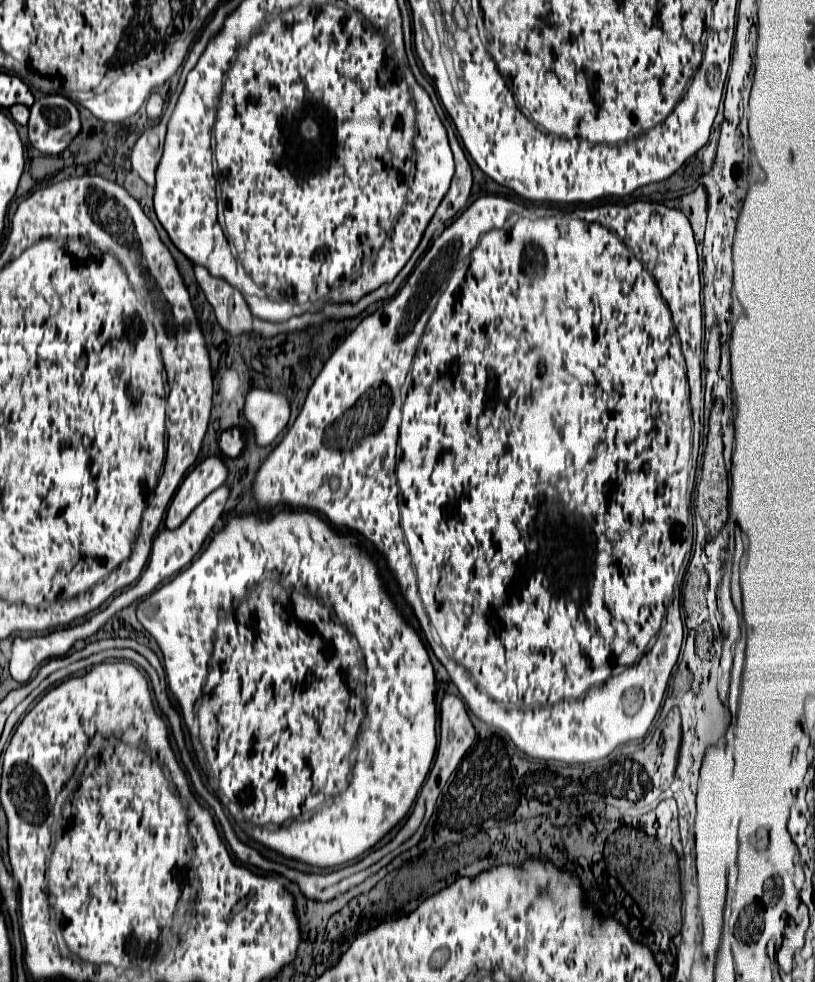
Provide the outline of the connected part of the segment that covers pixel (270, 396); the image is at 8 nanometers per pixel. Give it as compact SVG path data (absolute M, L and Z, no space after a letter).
M251 389L245 401L245 419L251 423L259 445L271 445L289 423L289 401L273 391Z

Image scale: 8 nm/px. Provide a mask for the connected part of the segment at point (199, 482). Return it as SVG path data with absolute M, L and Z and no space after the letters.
M219 455L207 457L203 463L199 463L177 489L167 509L165 527L177 529L209 493L213 493L227 481L227 473L229 469Z

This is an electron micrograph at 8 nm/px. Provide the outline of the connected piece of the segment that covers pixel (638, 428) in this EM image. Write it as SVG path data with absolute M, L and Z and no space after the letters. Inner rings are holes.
M483 195L437 239L433 239L429 251L423 255L399 293L379 305L375 313L365 317L325 361L321 373L307 393L299 417L287 431L285 439L261 465L253 483L253 497L265 511L285 503L287 507L295 509L313 509L325 515L335 527L367 539L379 553L385 555L405 601L411 605L418 629L427 644L431 645L437 659L447 667L449 677L457 685L465 705L487 725L507 731L517 749L521 749L531 761L589 763L605 759L611 751L631 755L647 749L653 741L657 743L659 739L654 737L654 732L677 703L676 700L667 699L672 688L668 685L669 678L678 662L685 629L680 614L681 590L679 586L677 588L677 583L686 574L694 539L691 511L694 480L691 476L695 474L697 458L694 458L692 449L699 449L700 442L703 442L699 457L703 454L709 431L709 425L703 418L701 361L709 339L706 332L713 325L713 317L703 317L701 311L699 256L693 229L681 211L669 209L661 203L636 200L625 206L608 203L592 207L586 210L584 219L579 219L562 212L553 214L550 207L524 205L522 212L513 212L507 219L509 213L517 209L519 207L505 197ZM409 369L413 381L403 387L401 405L401 385L405 383ZM655 635L654 646L647 649ZM615 667L623 671L613 675Z

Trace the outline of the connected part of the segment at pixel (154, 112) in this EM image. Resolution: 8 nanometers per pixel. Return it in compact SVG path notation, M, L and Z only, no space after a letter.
M151 93L149 101L147 101L149 119L157 119L161 115L161 109L163 109L163 97L159 93Z

